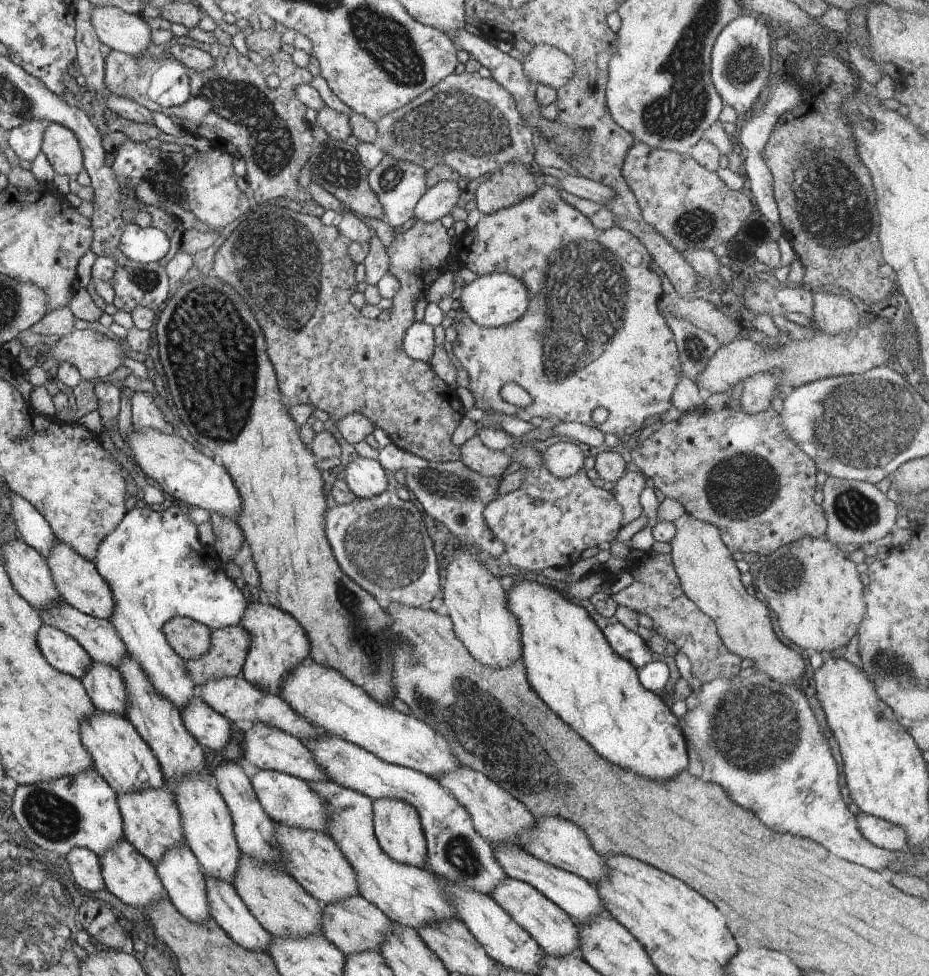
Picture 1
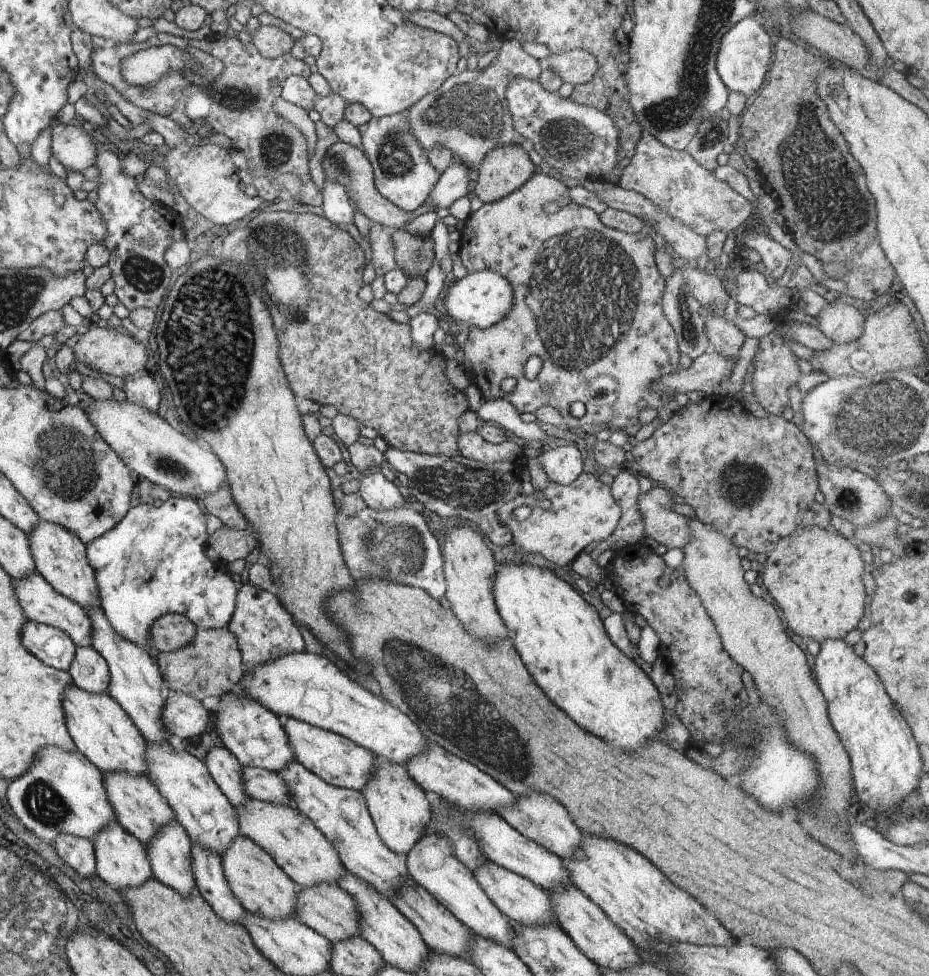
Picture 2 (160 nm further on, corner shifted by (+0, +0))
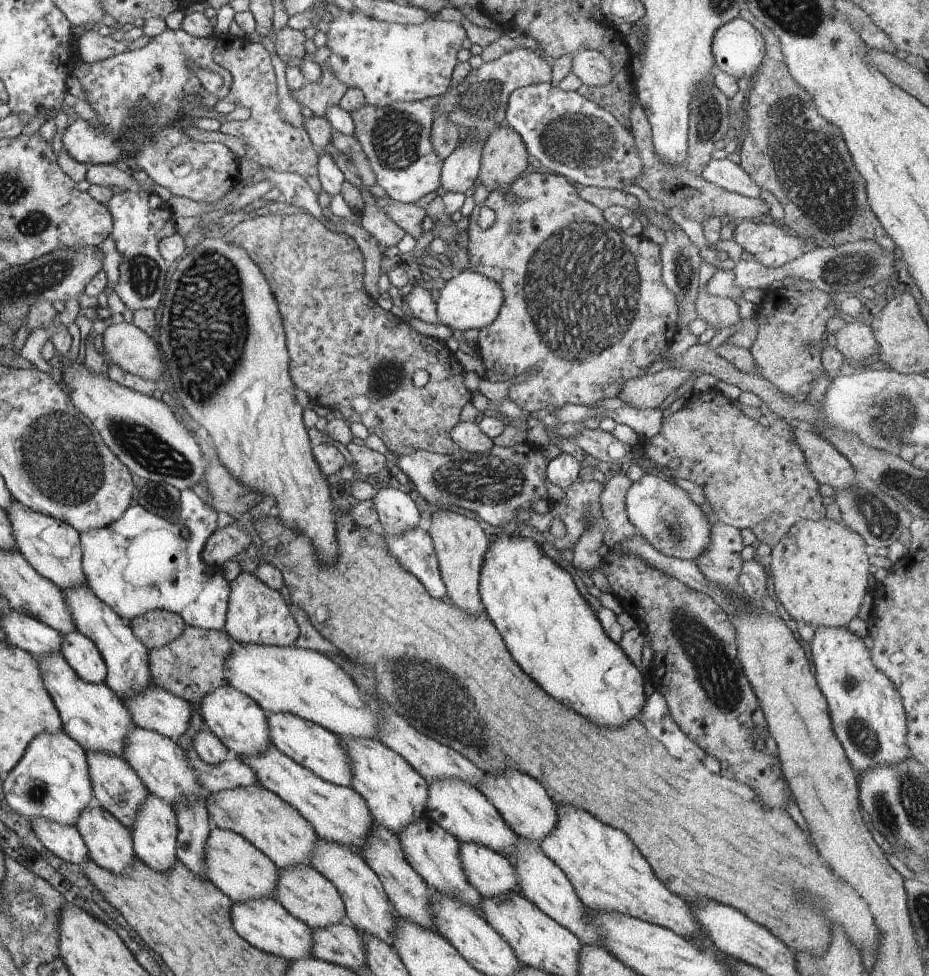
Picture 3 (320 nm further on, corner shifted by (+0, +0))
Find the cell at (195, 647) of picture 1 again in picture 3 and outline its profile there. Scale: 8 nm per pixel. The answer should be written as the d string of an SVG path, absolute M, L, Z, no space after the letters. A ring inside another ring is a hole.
M152 610L144 617L140 616L130 622L135 636L149 650L164 648L179 639L187 630L187 622L179 613L166 610Z

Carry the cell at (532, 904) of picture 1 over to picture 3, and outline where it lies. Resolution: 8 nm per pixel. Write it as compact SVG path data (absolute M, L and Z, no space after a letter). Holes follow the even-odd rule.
M460 844L460 862L468 883L484 898L521 894L514 866L505 856L480 844Z

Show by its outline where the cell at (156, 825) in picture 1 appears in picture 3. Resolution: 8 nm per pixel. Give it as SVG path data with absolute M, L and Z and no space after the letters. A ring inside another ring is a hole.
M91 752L88 754L89 769L95 792L95 805L104 808L113 814L116 820L131 829L135 826L135 820L140 807L149 798L146 786L138 778L138 774L132 770L128 762L120 756L108 756L103 752Z

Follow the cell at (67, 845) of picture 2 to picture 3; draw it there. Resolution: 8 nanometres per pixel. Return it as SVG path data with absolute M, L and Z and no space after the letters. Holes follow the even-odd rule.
M42 819L31 822L31 828L42 845L64 862L81 866L88 862L90 850L75 826Z

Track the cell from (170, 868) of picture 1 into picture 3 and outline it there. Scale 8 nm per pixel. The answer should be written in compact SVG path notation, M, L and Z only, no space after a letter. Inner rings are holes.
M149 794L149 798L140 807L135 826L130 830L137 859L156 872L170 872L172 868L176 868L179 863L179 818L175 806L154 794Z

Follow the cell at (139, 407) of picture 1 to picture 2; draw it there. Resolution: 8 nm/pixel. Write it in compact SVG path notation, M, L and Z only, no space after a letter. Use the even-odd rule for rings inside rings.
M149 372L123 379L123 389L130 402L141 404L148 411L157 412L161 396L158 385Z

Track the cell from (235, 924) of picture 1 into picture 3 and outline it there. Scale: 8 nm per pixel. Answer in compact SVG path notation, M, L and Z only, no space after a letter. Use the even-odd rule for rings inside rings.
M192 800L192 802L180 803L176 807L179 818L179 862L187 866L196 876L200 876L200 880L208 880L206 876L206 840L210 836L213 828L211 818L207 814L207 806L205 801Z

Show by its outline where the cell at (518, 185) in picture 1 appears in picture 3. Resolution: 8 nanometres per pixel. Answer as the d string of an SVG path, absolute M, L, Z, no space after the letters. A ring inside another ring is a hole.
M501 125L496 132L489 133L488 140L483 144L478 185L482 184L489 193L505 191L527 169L528 157L520 136L509 125Z

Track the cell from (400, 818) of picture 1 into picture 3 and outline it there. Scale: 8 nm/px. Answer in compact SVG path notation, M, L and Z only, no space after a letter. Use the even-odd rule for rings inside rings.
M340 737L340 744L344 744L344 750L352 760L350 787L366 800L373 820L399 837L400 832L404 832L404 828L414 824L418 818L426 816L428 784L402 756L382 742L368 738Z

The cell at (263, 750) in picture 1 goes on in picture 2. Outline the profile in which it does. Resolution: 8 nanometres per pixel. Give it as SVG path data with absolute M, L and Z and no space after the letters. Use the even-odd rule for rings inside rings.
M234 691L220 695L218 709L215 712L214 730L217 731L223 746L239 761L249 767L260 767L270 772L279 772L288 763L295 760L293 748L280 724L280 717L268 710L263 704L245 695L241 697Z

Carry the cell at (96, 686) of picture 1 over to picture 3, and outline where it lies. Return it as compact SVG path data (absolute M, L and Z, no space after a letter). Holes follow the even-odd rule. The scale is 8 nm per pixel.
M74 631L63 634L61 656L75 672L90 684L104 684L107 681L107 664L98 646L90 637Z

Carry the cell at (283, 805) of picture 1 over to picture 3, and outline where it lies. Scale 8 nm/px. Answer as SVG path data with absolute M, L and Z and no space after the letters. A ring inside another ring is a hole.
M193 752L188 753L190 762L194 766L194 772L198 774L202 786L210 793L234 790L234 788L260 788L260 778L256 776L256 770L251 765L244 764L241 759L226 760L222 764L210 766L200 760Z

